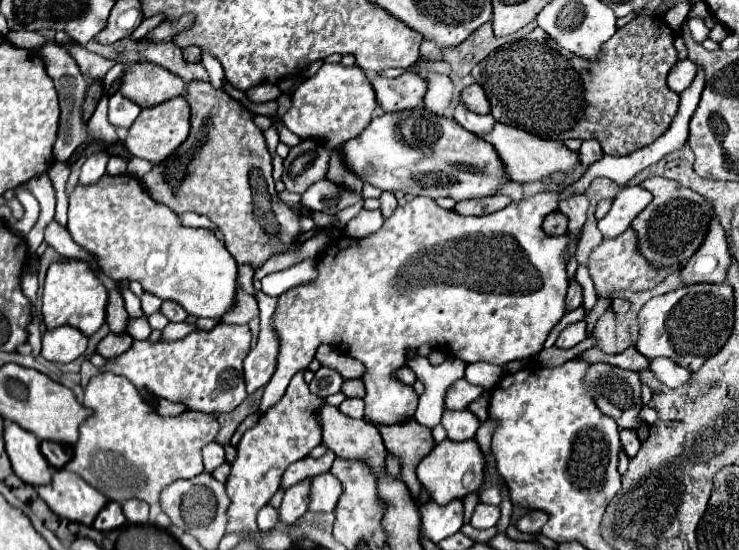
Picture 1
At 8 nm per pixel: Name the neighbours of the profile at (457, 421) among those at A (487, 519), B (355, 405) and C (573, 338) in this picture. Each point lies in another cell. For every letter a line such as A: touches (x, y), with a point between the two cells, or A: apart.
A: apart
B: apart
C: apart

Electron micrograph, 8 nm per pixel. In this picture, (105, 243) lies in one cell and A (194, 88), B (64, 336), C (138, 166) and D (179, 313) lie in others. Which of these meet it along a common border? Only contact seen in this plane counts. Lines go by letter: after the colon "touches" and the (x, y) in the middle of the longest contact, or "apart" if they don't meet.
A: touches (157, 200)
B: apart
C: touches (133, 176)
D: touches (178, 303)

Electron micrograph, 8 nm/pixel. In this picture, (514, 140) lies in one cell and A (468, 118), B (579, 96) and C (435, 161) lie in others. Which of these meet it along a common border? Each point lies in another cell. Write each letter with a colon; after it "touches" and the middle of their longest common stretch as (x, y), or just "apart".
A: touches (491, 130)
B: touches (529, 132)
C: touches (498, 156)

